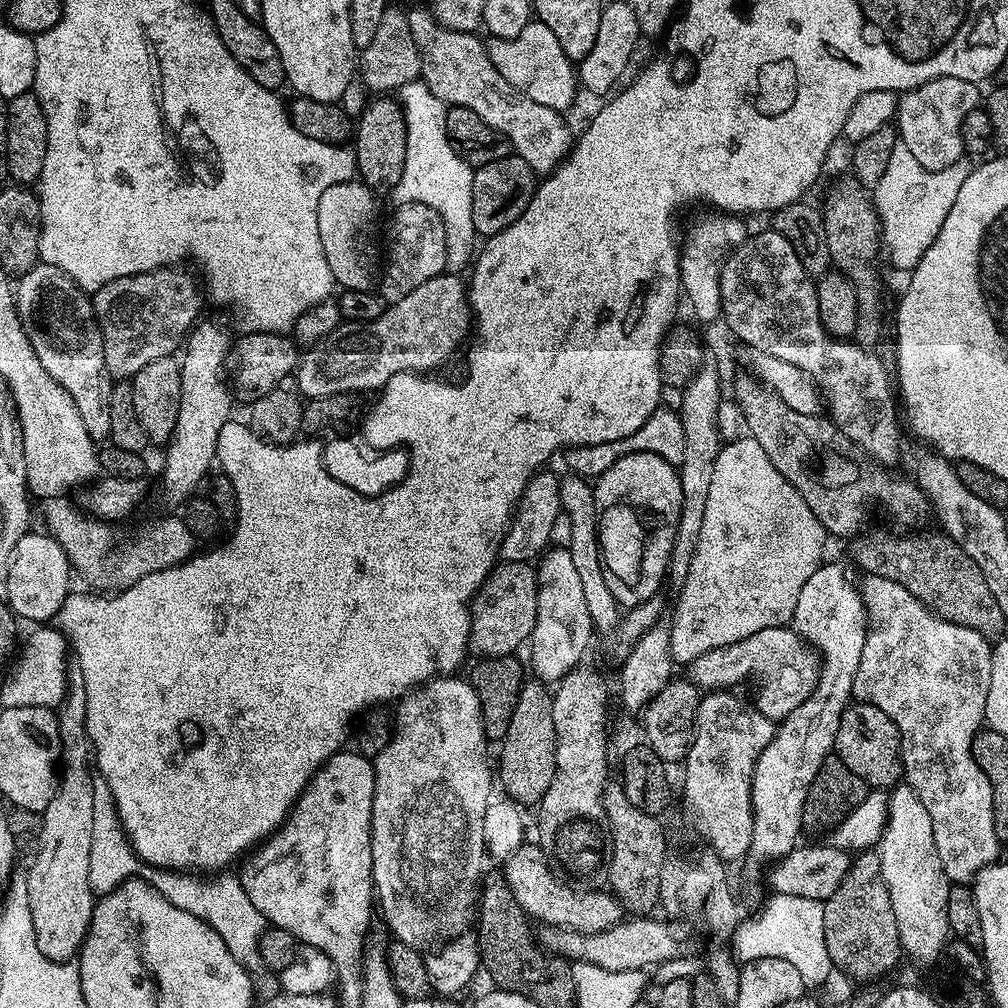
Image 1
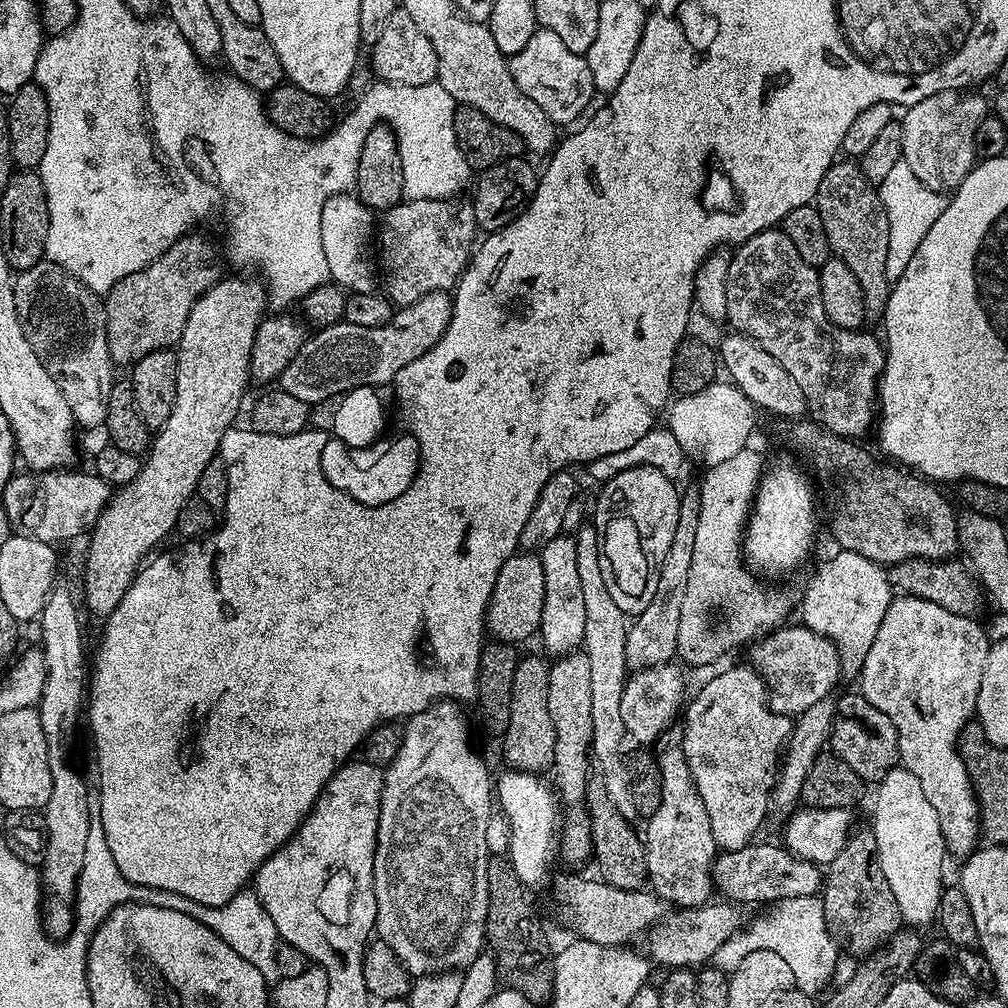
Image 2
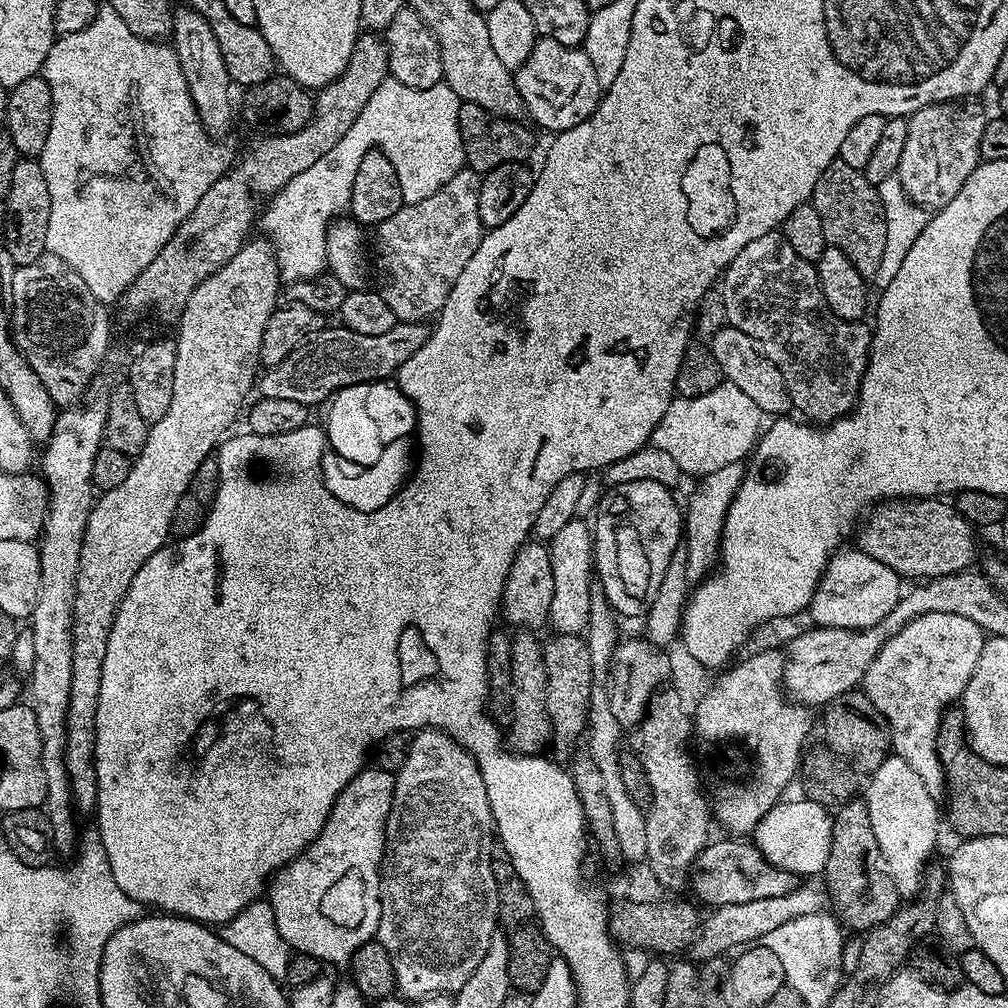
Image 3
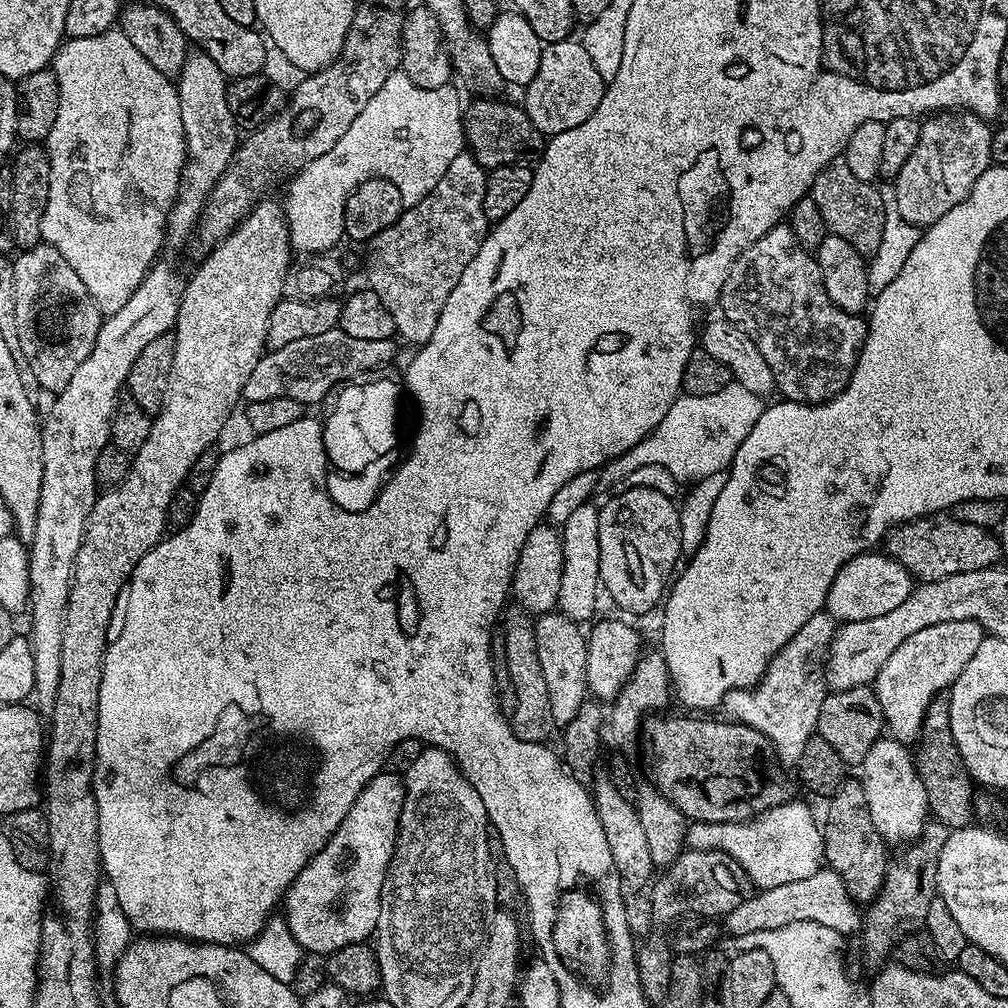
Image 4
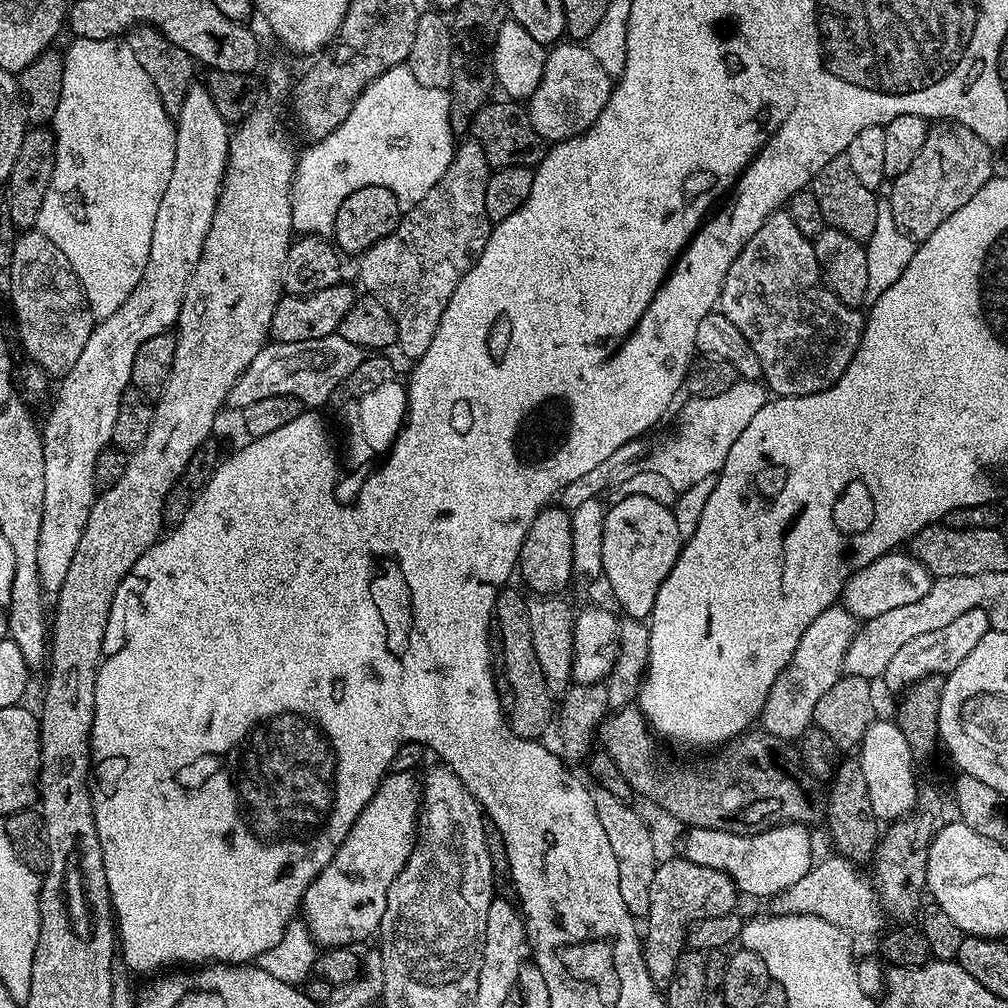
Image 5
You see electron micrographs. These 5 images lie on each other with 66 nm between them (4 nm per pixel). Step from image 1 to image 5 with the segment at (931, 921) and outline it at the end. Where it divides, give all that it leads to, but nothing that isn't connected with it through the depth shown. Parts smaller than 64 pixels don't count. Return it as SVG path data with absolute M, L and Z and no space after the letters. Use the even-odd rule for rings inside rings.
M895 719L873 720L858 745L858 759L862 766L862 774L866 774L866 786L870 790L870 806L877 821L891 822L908 815L916 804L918 779L916 780L916 774L912 770L914 757L906 742L906 734L902 734Z

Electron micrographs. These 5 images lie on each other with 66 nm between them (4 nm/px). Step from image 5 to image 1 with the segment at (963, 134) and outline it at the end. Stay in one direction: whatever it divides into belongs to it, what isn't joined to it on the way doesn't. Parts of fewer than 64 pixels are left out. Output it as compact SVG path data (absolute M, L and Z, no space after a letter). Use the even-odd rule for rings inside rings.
M943 76L942 78L934 78L917 88L912 88L899 97L894 121L899 139L914 154L914 158L918 158L918 162L922 162L922 166L926 166L926 170L937 172L961 163L962 157L965 155L962 142L962 122L966 122L966 116L970 114L970 110L981 107L982 92L980 96L980 88L981 85L975 80Z

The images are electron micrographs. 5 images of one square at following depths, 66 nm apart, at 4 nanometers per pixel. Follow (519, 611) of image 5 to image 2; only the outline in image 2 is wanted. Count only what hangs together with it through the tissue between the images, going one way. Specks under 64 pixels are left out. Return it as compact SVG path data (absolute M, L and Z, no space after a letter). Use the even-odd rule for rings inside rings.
M521 655L516 661L512 697L509 704L509 725L503 737L504 760L509 769L518 772L544 774L554 762L554 721L550 718L550 706L546 702L548 693L549 661L543 655Z

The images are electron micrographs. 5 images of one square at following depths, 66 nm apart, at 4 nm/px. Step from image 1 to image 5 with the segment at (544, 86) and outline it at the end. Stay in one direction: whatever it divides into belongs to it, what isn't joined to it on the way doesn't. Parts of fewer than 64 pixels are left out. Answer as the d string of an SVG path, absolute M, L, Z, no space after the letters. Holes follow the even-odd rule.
M557 43L547 49L548 57L546 66L542 70L542 82L538 82L538 90L534 90L534 94L526 101L530 122L536 133L545 142L559 142L583 134L595 122L598 114L602 114L614 87L613 77L608 76L606 70L602 70L602 66L598 66L598 62L594 62L594 58L583 43L564 43Z

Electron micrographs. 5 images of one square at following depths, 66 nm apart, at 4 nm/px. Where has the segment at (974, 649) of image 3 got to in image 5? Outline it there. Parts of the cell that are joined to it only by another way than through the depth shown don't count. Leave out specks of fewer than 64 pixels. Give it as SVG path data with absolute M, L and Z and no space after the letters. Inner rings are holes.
M977 608L966 610L966 614L954 618L950 626L942 626L942 630L930 630L930 634L918 634L918 638L906 642L906 646L902 646L898 654L894 654L890 666L886 666L882 677L883 683L886 682L892 688L904 690L915 680L921 680L927 676L936 678L939 677L939 672L941 674L953 672L962 662L962 658L966 658L966 654L970 654L970 650L974 650L974 646L982 642L982 638L988 631L990 631L990 625L982 610Z

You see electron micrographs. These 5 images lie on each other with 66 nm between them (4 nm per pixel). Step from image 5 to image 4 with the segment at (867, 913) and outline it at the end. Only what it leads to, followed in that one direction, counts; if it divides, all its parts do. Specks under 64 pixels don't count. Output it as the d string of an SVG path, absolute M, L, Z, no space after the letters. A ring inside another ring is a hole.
M822 866L810 874L810 878L798 878L798 882L785 882L783 886L757 891L746 902L742 902L742 906L734 906L734 910L723 917L722 928L732 936L750 938L756 932L778 930L794 922L818 922L841 934L859 933L862 928L862 908L852 899L839 874Z

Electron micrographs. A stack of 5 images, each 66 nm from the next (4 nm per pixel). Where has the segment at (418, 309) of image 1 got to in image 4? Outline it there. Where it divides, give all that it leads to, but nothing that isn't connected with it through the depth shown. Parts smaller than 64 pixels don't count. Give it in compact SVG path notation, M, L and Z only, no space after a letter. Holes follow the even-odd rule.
M338 326L314 338L298 338L281 348L265 351L250 378L246 378L243 399L262 402L265 398L294 398L299 404L311 406L332 387L355 381L364 376L363 372L390 363L396 356L396 344L395 339L366 342L363 338L350 338Z

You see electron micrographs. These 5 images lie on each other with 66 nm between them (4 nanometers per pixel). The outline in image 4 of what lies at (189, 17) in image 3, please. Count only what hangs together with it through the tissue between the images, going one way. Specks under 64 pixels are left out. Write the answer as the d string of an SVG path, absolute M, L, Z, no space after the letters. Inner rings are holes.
M202 50L188 52L175 81L182 114L185 158L184 175L180 177L180 195L168 212L166 236L169 241L184 240L191 232L193 235L197 231L204 201L236 152L238 122L234 114L230 114L230 106L226 102L228 85L229 81L224 72L218 70L214 58L210 58Z

